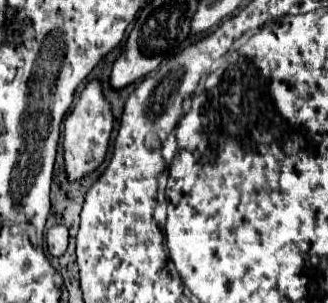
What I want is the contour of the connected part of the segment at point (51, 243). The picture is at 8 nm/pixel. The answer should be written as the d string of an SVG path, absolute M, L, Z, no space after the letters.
M56 224L48 230L46 234L46 244L48 244L48 252L52 256L62 256L68 248L68 228L62 224Z

